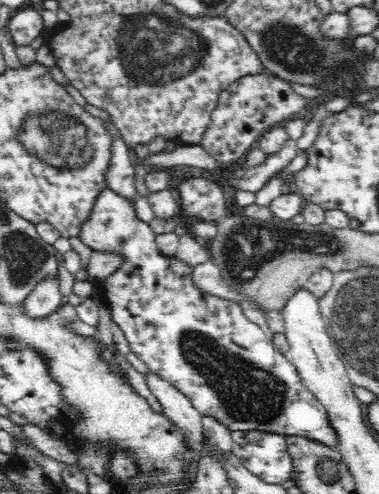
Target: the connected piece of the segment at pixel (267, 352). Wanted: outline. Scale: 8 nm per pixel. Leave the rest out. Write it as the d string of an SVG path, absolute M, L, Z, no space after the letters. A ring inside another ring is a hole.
M111 189L103 190L103 193L96 200L90 220L82 227L78 236L83 243L92 250L121 252L127 256L127 262L123 264L123 267L119 268L113 276L105 278L103 281L98 281L96 284L103 287L105 297L107 297L107 301L109 301L109 305L111 305L112 308L111 311L113 311L114 322L119 325L121 331L125 334L131 352L136 354L137 358L145 362L148 365L148 368L150 368L150 370L161 380L168 382L171 386L174 386L179 390L179 392L182 392L193 403L193 406L201 411L201 414L207 413L215 415L219 421L226 424L232 431L262 430L279 433L288 437L307 438L309 440L332 446L334 434L329 428L325 409L323 408L323 405L321 405L320 402L317 401L316 398L305 388L305 386L303 386L299 375L296 373L296 368L291 364L291 361L286 357L286 354L281 352L271 339L265 337L263 330L261 330L257 324L253 324L253 322L250 322L245 317L242 305L240 305L235 299L214 295L203 289L203 287L195 281L195 277L193 277L193 266L190 266L187 262L180 260L176 256L165 258L165 256L159 252L155 241L156 234L152 232L151 228L148 226L148 222L139 219L135 198L128 198L126 195L118 194Z

